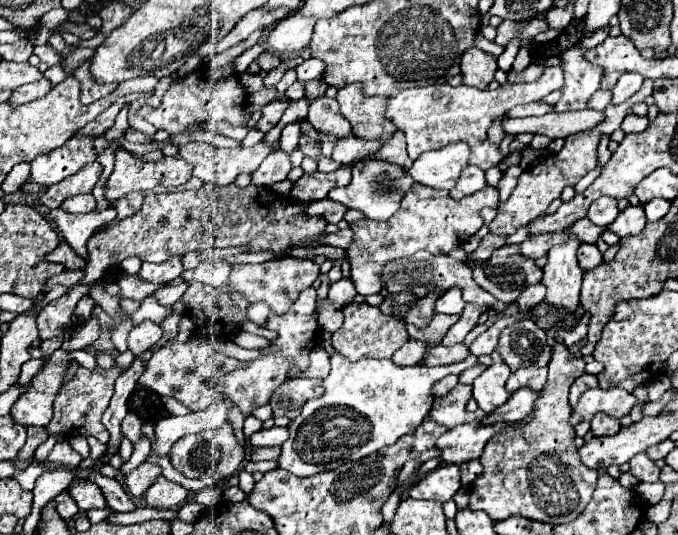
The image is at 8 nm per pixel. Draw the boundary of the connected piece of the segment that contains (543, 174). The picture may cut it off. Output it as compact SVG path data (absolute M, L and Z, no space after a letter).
M598 130L580 132L578 136L568 136L564 140L564 146L560 152L550 154L542 164L522 172L512 196L508 198L508 202L504 206L498 208L498 216L490 224L490 232L514 234L520 226L526 226L530 220L536 220L536 216L540 216L550 206L552 200L560 198L560 194L566 186L574 186L582 176L586 176L590 170L594 170L596 168L596 148L598 148L600 136L602 134Z

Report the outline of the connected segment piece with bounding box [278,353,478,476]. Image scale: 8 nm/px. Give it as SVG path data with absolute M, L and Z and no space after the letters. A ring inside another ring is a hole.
M334 354L330 358L332 370L328 378L324 378L324 396L308 400L302 406L302 414L290 424L290 438L286 444L282 444L282 454L278 458L278 466L292 472L294 476L310 476L316 472L324 470L334 470L346 462L360 460L384 446L394 444L398 438L414 432L418 424L422 424L424 416L430 412L434 396L432 396L432 386L448 376L450 372L464 372L468 366L477 363L477 357L469 354L468 358L450 366L438 366L438 368L428 368L428 366L408 366L398 367L392 364L392 360L376 360L376 358L360 358L358 362L350 362L340 354Z

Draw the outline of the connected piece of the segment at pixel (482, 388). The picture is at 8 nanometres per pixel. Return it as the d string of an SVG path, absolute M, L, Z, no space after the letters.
M492 352L494 366L486 368L476 380L474 380L474 392L472 398L478 402L478 408L484 410L486 414L494 412L498 406L502 406L508 398L510 392L506 390L506 380L510 376L510 368L500 360L496 352Z

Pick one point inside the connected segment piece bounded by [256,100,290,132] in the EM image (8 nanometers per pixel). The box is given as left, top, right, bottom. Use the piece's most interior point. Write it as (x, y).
(271, 113)

